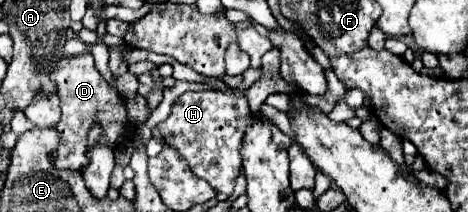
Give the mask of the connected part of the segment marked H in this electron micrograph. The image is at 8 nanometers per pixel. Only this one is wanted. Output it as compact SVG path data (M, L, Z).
M218 90L184 92L174 104L168 120L158 124L168 146L176 148L186 158L190 170L204 178L216 192L230 196L236 186L236 178L242 172L242 140L246 128L252 124L252 114L246 96L228 96Z

